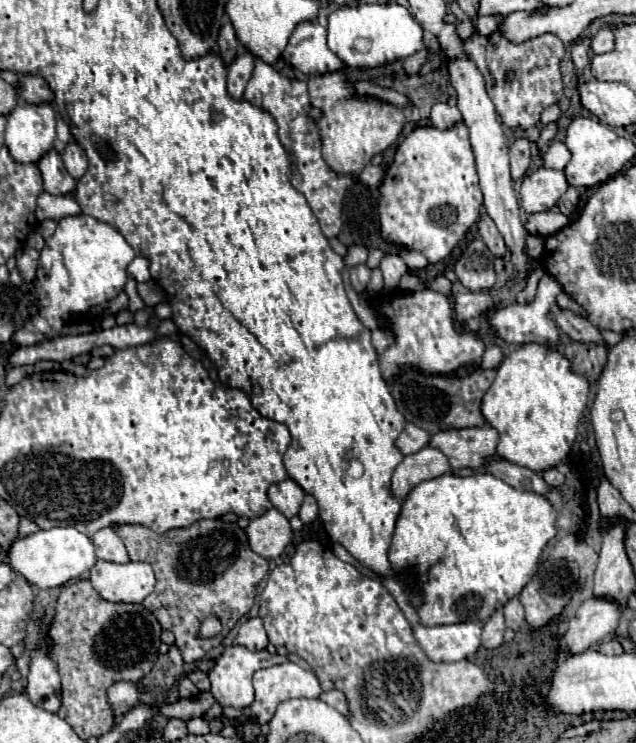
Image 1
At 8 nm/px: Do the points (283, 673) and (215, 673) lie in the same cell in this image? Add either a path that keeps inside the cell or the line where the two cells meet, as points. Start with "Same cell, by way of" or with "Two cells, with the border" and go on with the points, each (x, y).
Two cells, with the border (244, 710), (248, 709), (255, 700), (253, 675), (258, 670), (283, 664), (289, 659)

